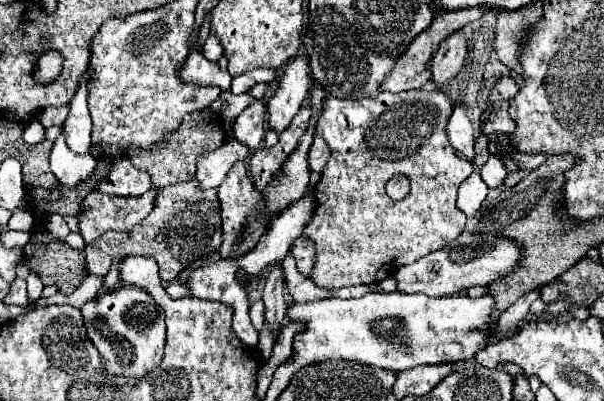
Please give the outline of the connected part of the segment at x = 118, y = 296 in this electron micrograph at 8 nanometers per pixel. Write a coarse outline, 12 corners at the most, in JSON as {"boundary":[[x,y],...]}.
{"boundary":[[137,286],[81,308],[107,374],[139,382],[161,364],[167,328]]}

